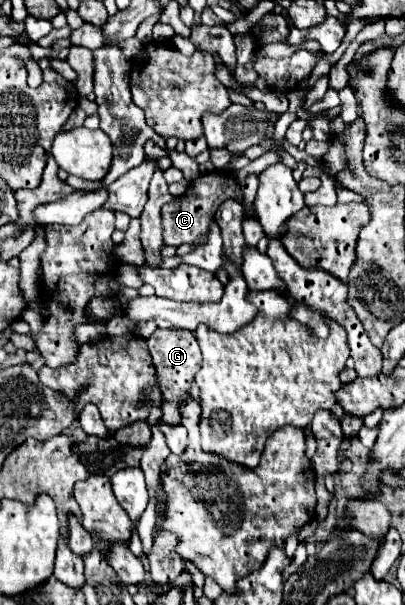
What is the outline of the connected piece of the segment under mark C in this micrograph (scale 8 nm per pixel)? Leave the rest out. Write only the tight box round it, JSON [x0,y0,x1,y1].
[162,172,242,248]

